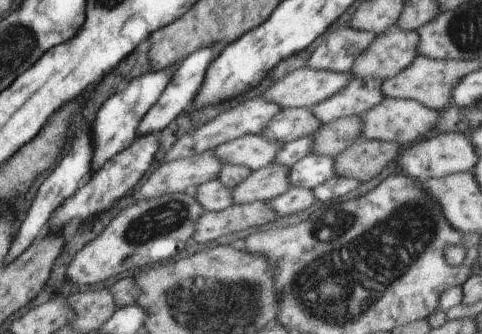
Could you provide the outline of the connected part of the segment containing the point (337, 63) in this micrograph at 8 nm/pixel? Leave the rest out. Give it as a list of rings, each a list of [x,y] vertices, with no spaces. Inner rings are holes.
[[[341,27],[325,37],[321,45],[313,51],[306,65],[320,70],[349,72],[355,63],[354,59],[360,56],[376,37],[373,32]]]

